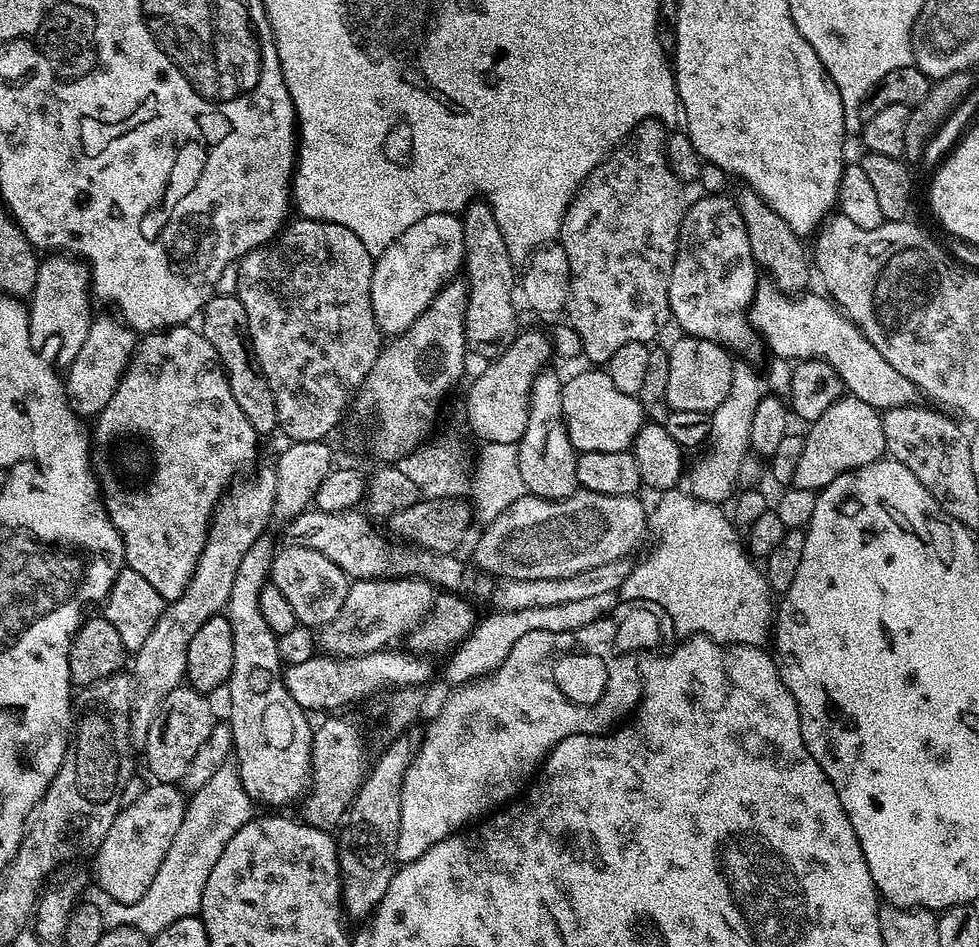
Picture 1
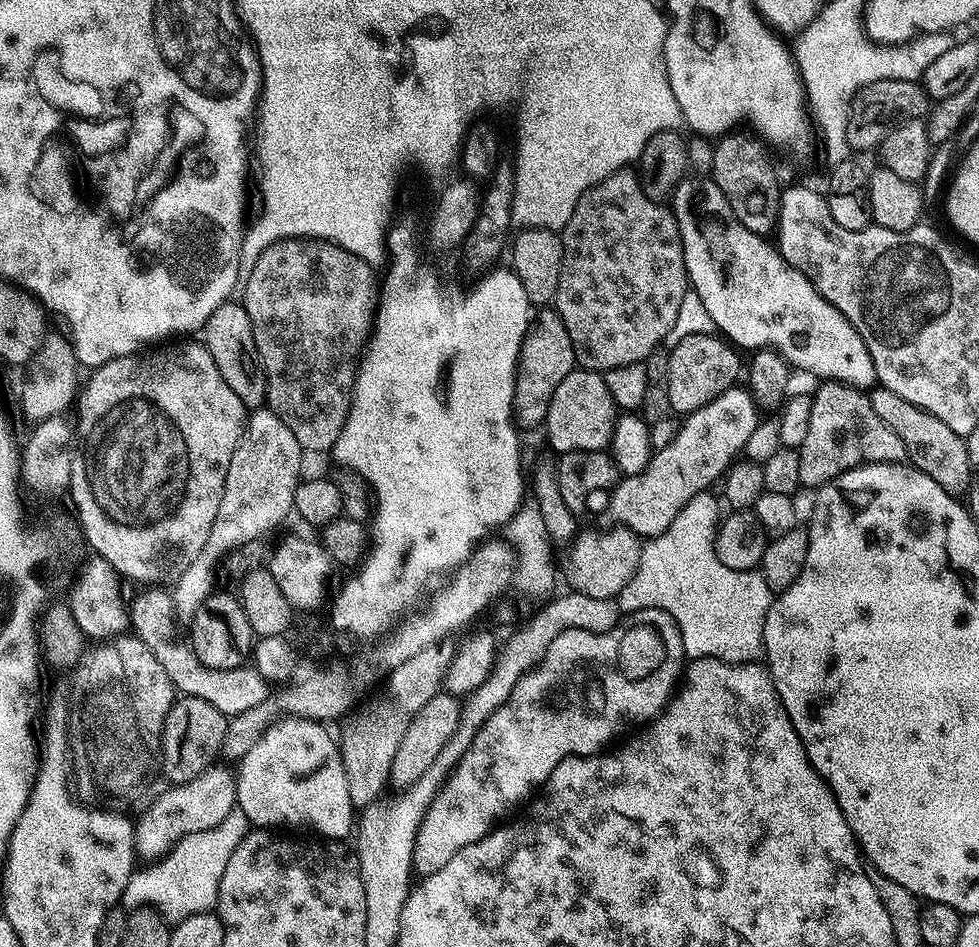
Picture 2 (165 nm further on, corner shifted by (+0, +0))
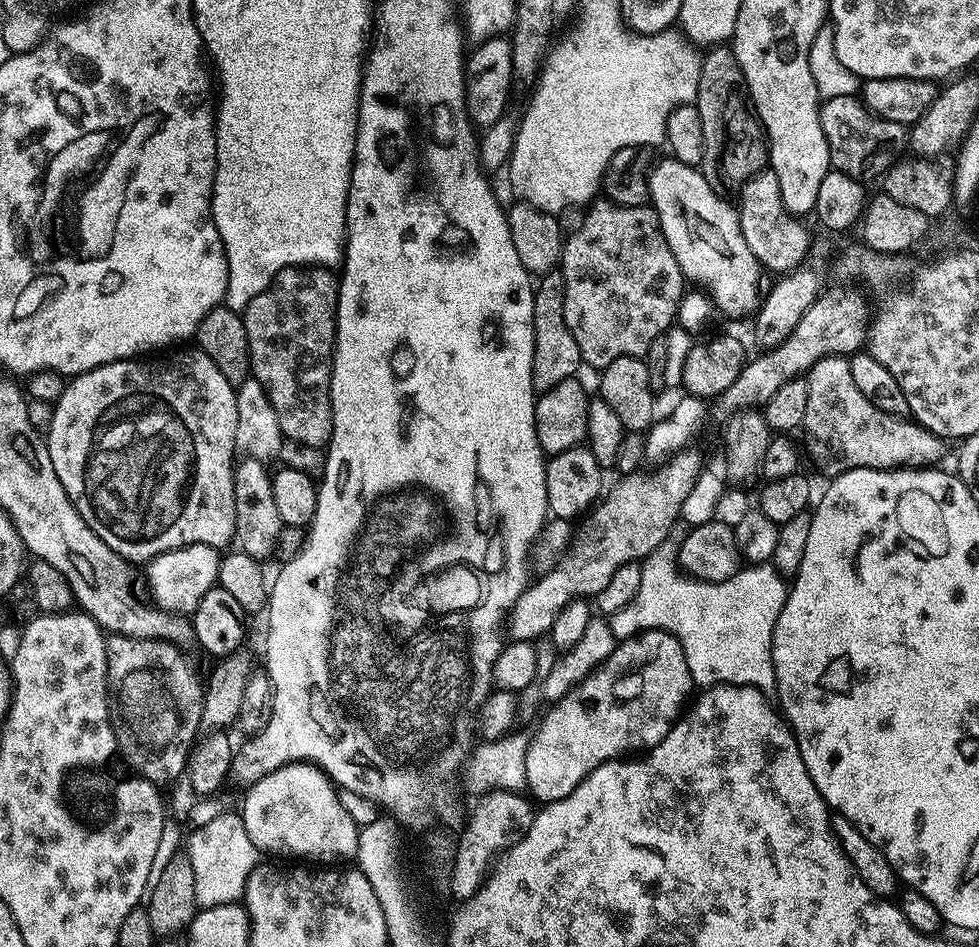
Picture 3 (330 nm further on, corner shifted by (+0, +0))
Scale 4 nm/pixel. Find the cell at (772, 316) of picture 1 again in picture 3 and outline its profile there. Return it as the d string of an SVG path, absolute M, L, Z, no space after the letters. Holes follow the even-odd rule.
M671 158L655 161L651 175L648 176L650 186L650 204L660 216L662 234L674 254L678 258L678 266L682 270L685 281L692 280L697 289L703 290L711 303L721 308L728 316L748 316L759 309L762 299L760 275L762 269L758 258L750 254L750 246L746 246L746 238L740 229L740 214L735 207L727 204L721 193L715 192L706 182L703 171L699 167L691 168Z

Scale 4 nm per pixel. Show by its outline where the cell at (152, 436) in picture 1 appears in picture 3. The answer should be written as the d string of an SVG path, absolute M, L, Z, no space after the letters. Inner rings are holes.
M188 346L185 352L176 352L169 360L148 360L152 358L133 358L130 360L119 360L118 362L110 362L106 366L98 366L94 370L84 372L80 376L71 377L65 383L64 393L56 399L56 403L52 409L52 421L46 430L46 443L50 450L50 462L54 462L54 474L58 474L58 482L62 482L62 486L66 490L66 494L70 498L70 502L78 510L78 514L82 514L82 518L86 522L86 526L90 526L90 530L94 530L94 534L98 534L98 538L102 538L102 542L106 542L106 546L110 546L110 550L114 550L118 555L125 556L127 560L133 562L147 562L156 556L161 556L163 552L169 552L175 548L182 546L190 546L191 544L205 544L217 550L224 550L229 547L228 543L233 543L236 535L236 527L234 526L234 461L237 459L236 435L238 434L238 402L236 401L236 388L230 382L226 382L226 377L222 375L222 370L218 370L218 366L214 366L214 361L201 352L199 347Z

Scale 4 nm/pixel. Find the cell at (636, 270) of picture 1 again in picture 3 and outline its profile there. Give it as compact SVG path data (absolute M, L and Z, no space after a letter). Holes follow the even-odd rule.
M596 198L587 205L586 211L588 213L581 218L580 225L569 236L567 233L566 239L563 241L558 271L566 282L566 306L564 307L566 310L566 326L570 326L570 334L574 334L574 342L578 342L581 361L585 365L589 364L590 367L596 368L595 370L603 370L606 366L610 366L610 362L614 362L614 358L622 358L623 356L647 357L650 342L661 339L668 329L677 323L679 306L686 293L686 281L682 270L678 266L678 258L674 258L674 254L662 234L660 216L656 213L655 208L651 206L642 208L622 206L607 198Z

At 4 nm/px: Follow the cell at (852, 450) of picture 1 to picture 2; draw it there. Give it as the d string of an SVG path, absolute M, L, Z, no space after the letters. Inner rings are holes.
M824 382L819 386L821 388L817 392L811 393L810 426L798 450L798 478L805 489L819 490L834 478L864 464L899 464L908 460L906 442L902 442L902 438L898 438L898 434L894 434L894 430L890 430L890 426L886 426L878 414L874 414L874 406L870 406L867 395L861 389L839 382Z

